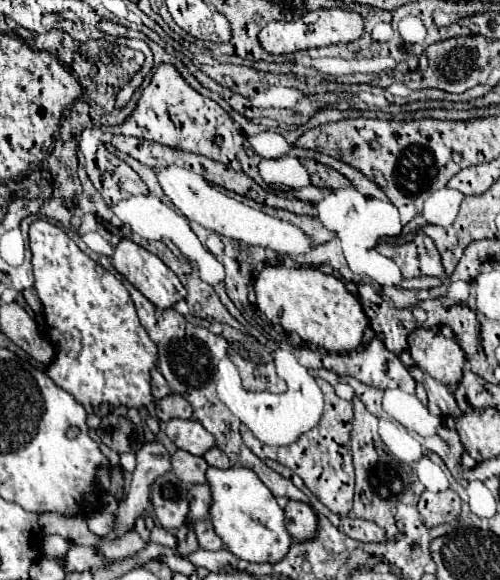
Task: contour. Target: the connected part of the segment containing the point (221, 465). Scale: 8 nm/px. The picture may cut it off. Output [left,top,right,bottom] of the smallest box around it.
[203,447,231,469]

